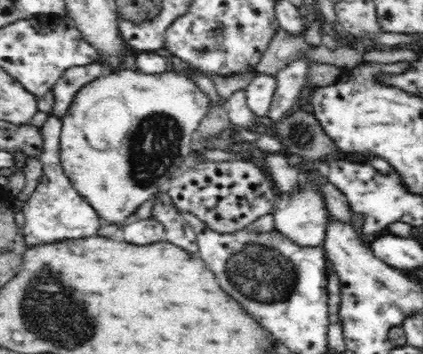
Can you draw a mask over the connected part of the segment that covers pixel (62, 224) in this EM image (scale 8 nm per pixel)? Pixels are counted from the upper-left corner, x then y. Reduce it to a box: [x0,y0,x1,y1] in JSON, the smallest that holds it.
[22,115,103,247]

